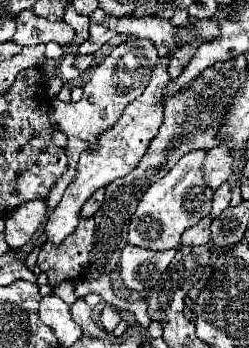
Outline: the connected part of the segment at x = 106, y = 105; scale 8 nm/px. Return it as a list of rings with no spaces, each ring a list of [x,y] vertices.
[[[152,40],[124,42],[124,44],[116,46],[112,50],[112,54],[108,54],[104,58],[104,62],[94,68],[90,82],[84,86],[84,96],[80,98],[80,102],[52,100],[50,124],[56,130],[64,132],[68,138],[68,144],[64,148],[66,156],[68,156],[68,170],[62,174],[62,178],[54,184],[54,188],[48,194],[46,204],[50,210],[60,202],[66,186],[74,180],[78,156],[82,154],[82,150],[88,150],[94,136],[98,136],[102,130],[106,130],[106,126],[112,126],[118,120],[118,114],[122,114],[122,110],[128,106],[128,102],[132,102],[134,98],[138,98],[140,92],[144,92],[156,64],[158,64],[158,52],[156,52]]]

